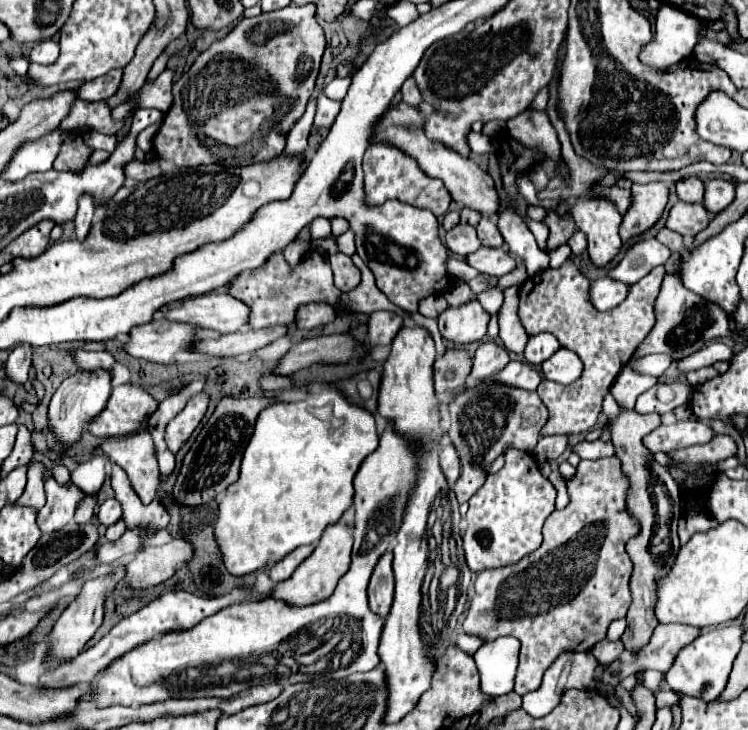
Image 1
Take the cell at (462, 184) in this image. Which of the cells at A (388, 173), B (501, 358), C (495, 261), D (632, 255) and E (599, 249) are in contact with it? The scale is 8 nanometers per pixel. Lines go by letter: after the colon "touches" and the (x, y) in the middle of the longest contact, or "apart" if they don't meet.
A: touches (418, 164)
B: apart
C: apart
D: apart
E: apart

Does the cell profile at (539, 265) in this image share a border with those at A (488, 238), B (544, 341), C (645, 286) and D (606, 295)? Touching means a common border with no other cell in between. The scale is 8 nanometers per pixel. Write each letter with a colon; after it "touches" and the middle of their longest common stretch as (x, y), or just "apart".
A: touches (498, 230)
B: apart
C: touches (538, 272)
D: apart

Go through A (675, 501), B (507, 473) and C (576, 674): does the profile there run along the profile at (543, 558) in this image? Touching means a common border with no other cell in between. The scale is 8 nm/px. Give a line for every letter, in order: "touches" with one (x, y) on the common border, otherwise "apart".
A: touches (632, 536)
B: touches (526, 554)
C: touches (552, 663)

